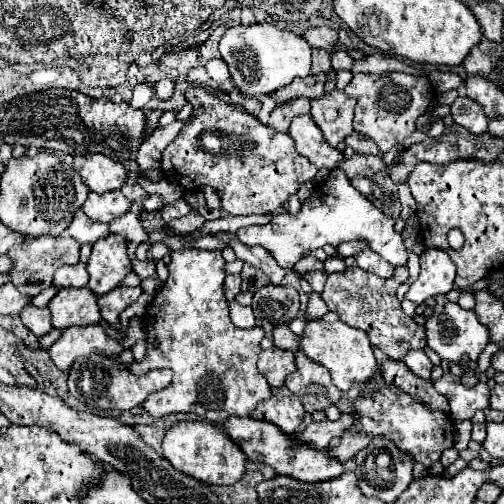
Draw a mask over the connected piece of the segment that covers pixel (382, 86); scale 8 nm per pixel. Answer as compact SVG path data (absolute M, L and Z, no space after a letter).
M390 72L380 76L354 74L350 84L344 88L344 92L358 100L354 130L372 138L382 154L400 146L416 130L416 118L426 112L428 104L436 94L426 76L414 76L404 72Z

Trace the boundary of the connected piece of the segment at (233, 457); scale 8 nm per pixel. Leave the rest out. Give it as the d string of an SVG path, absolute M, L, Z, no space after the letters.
M180 422L174 428L170 428L162 442L162 454L164 458L180 472L202 480L206 484L220 484L230 486L236 484L244 470L246 470L246 456L244 452L224 434L220 428L208 424L208 422Z

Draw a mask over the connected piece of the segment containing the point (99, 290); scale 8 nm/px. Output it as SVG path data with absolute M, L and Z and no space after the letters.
M108 234L108 238L100 238L92 246L92 254L88 260L90 284L96 296L114 290L122 278L132 272L132 262L126 254L126 240L118 234Z

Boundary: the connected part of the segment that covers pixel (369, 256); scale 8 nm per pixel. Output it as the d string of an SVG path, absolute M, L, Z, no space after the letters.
M364 250L356 256L356 262L358 262L358 268L366 270L366 272L372 272L380 278L390 278L394 274L394 266L390 262L384 262L384 258L380 258L380 254L372 252L372 250Z

